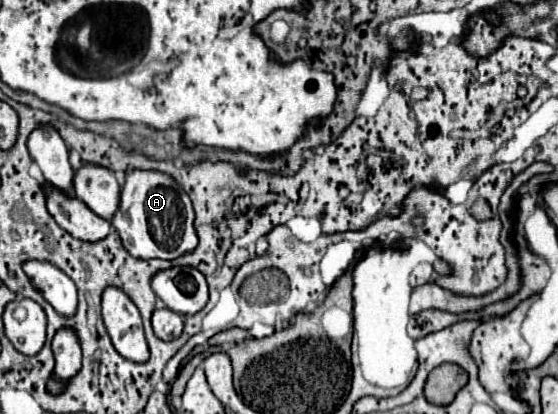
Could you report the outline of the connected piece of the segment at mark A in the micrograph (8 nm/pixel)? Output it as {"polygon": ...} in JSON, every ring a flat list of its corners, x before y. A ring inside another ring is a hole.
{"polygon":[[132,170,126,174,126,184,120,194,120,212,112,218,112,226,118,230,128,254,138,260,176,260,198,246,192,202,188,194,162,172]]}

